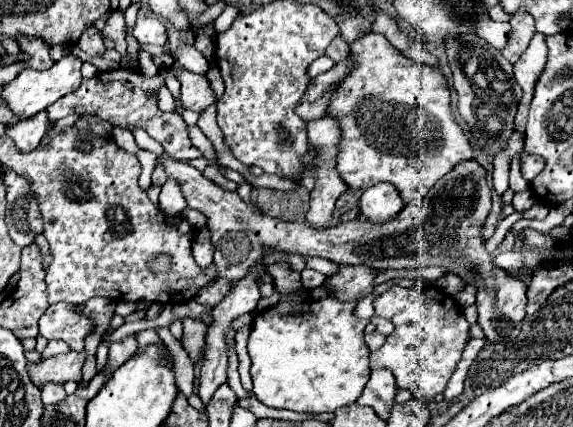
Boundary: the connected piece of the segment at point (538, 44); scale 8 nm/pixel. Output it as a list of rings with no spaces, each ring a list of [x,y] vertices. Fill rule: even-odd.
[[[535,33],[527,51],[519,57],[519,61],[513,65],[513,71],[515,71],[515,77],[517,77],[517,83],[521,85],[523,89],[523,97],[521,97],[521,103],[519,103],[519,109],[517,109],[517,115],[515,115],[515,129],[517,131],[525,131],[525,123],[527,123],[527,111],[529,111],[529,103],[533,99],[533,87],[535,87],[535,81],[539,77],[539,73],[545,69],[545,63],[547,63],[547,57],[549,57],[549,49],[547,49],[547,43],[545,43],[545,35],[539,35]]]

